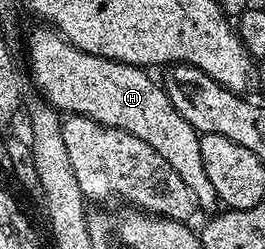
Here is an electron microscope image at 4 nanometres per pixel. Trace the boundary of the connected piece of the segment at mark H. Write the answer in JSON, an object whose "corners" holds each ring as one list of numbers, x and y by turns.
{"corners":[[39,28,28,37,28,61,32,64,35,92,61,114,89,117,150,143,150,147,182,175,182,183,190,187,190,195,194,195,197,206,201,210,215,210,218,198,214,183,210,183,206,166,202,164,201,134,174,111,163,84,157,78,155,81,147,68,90,55,69,45,55,29]]}

